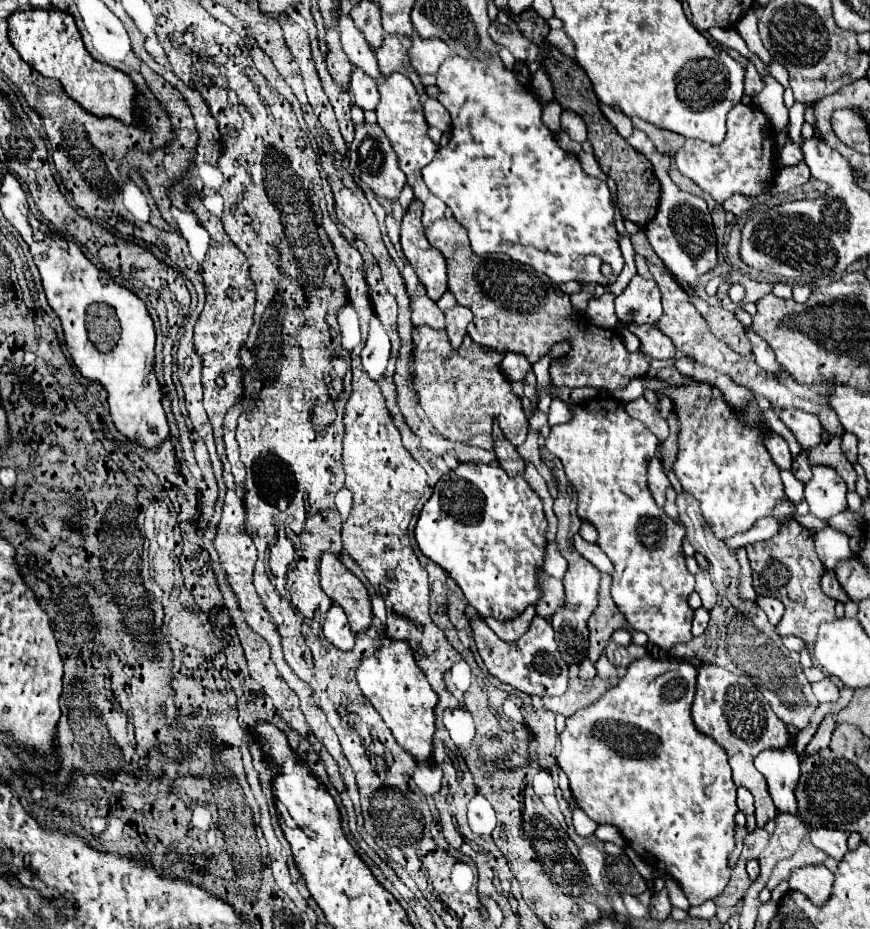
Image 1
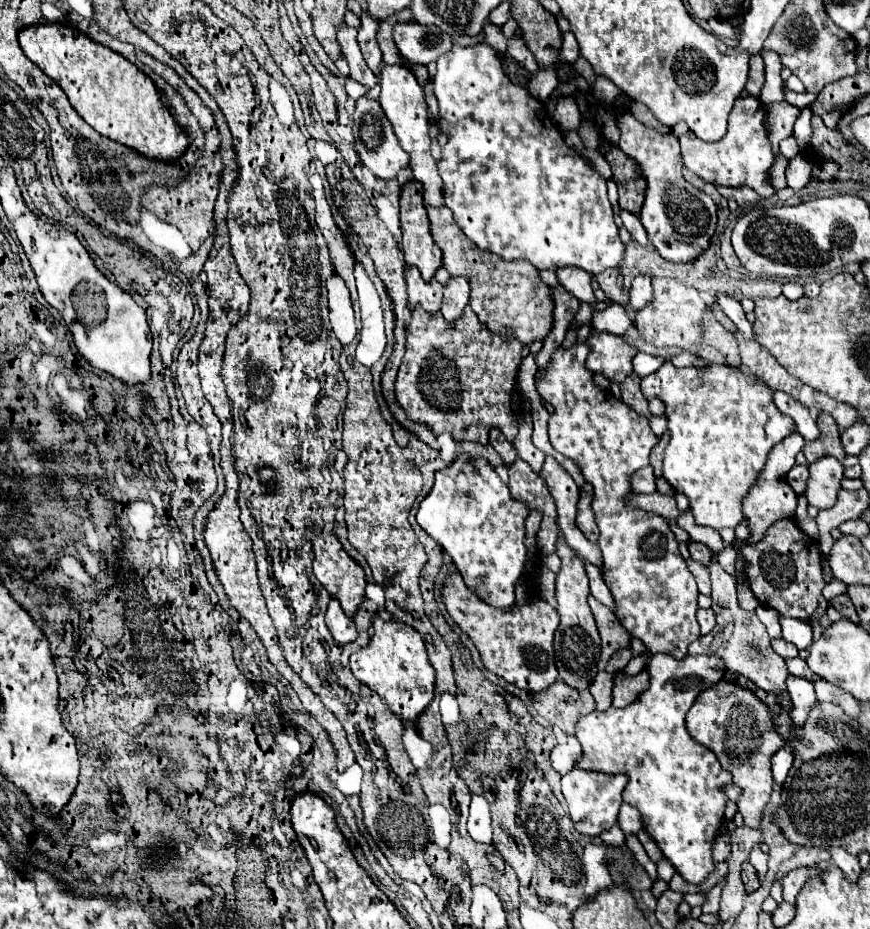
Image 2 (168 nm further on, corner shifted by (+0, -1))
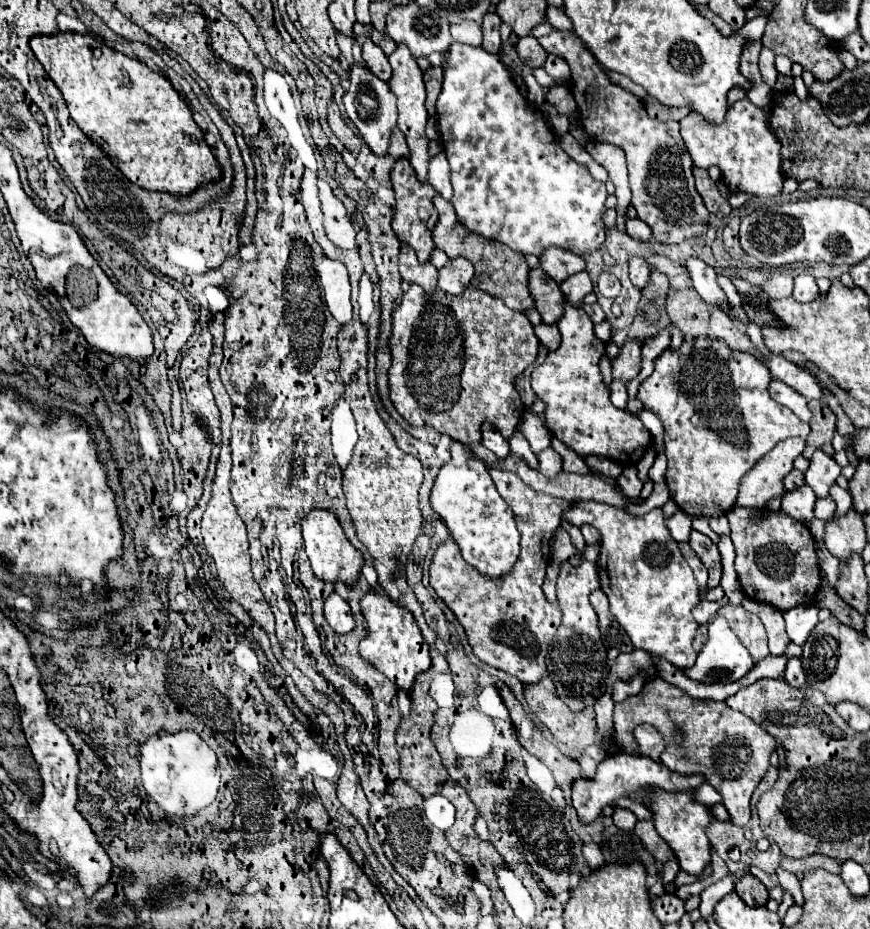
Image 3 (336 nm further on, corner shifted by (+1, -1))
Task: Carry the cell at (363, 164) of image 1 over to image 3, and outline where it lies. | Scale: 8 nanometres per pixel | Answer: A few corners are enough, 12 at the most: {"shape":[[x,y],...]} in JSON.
{"shape":[[353,66],[347,116],[375,156],[387,156],[397,106],[389,86]]}

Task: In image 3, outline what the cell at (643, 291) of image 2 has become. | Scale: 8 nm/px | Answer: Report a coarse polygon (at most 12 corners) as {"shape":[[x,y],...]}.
{"shape":[[629,258],[633,286],[649,284],[651,268],[643,258]]}

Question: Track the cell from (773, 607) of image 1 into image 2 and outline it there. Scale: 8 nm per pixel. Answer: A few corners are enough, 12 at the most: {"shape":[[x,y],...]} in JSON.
{"shape":[[780,616],[782,638],[796,648],[812,644],[810,622]]}

